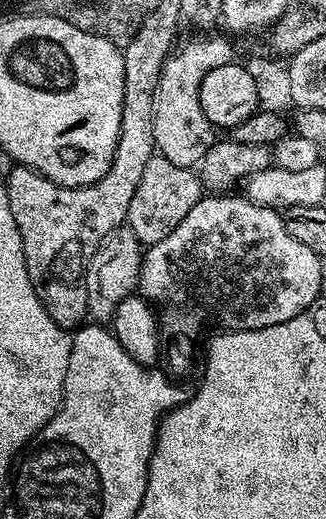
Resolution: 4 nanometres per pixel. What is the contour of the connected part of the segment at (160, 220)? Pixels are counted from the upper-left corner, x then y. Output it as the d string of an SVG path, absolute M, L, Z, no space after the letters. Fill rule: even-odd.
M156 153L145 167L144 177L140 177L140 185L136 185L136 193L132 193L132 205L128 205L126 214L128 229L143 245L164 241L164 237L188 217L192 205L196 205L203 195L202 182L191 168L172 165L172 161Z

